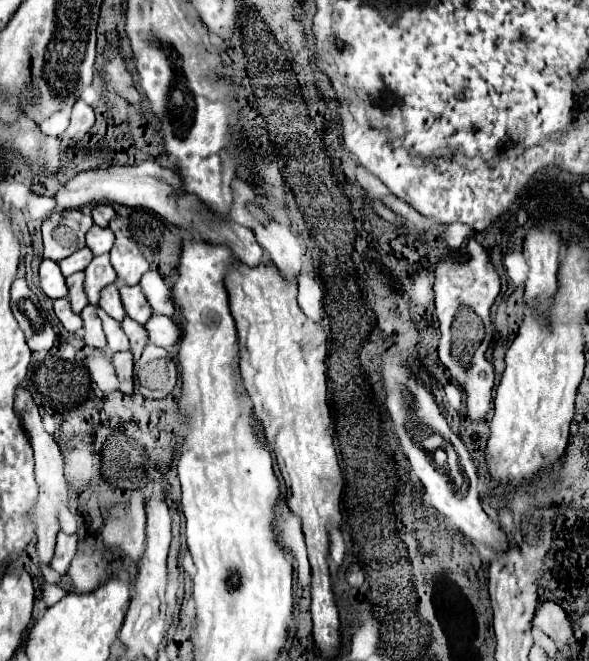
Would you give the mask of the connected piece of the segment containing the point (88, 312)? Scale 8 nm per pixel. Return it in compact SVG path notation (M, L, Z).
M87 304L85 310L81 312L81 318L85 322L83 330L85 330L85 342L91 348L105 348L105 332L101 328L101 320L97 316L97 308L99 304Z

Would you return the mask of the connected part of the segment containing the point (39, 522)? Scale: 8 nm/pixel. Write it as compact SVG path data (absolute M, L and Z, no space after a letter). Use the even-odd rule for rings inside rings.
M25 386L17 388L15 394L15 412L21 416L25 434L35 450L35 480L39 486L39 496L37 496L37 504L31 510L31 518L35 524L35 534L37 534L37 552L39 552L39 560L43 564L49 564L49 560L53 558L53 548L55 548L55 538L59 532L59 522L57 522L57 512L59 506L67 504L67 482L63 478L63 458L59 452L57 442L53 440L51 434L45 432L43 422L41 422L41 414L37 410L37 404L31 398L31 392Z

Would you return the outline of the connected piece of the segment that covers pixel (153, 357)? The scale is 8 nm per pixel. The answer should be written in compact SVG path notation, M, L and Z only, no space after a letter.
M149 344L143 350L141 360L135 362L135 388L145 398L165 398L175 386L175 376L169 352L155 344Z

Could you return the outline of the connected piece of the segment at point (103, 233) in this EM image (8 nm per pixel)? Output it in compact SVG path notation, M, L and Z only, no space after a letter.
M93 224L93 228L87 232L87 246L91 246L95 256L109 252L113 248L113 242L115 242L115 234L109 226L101 228Z

